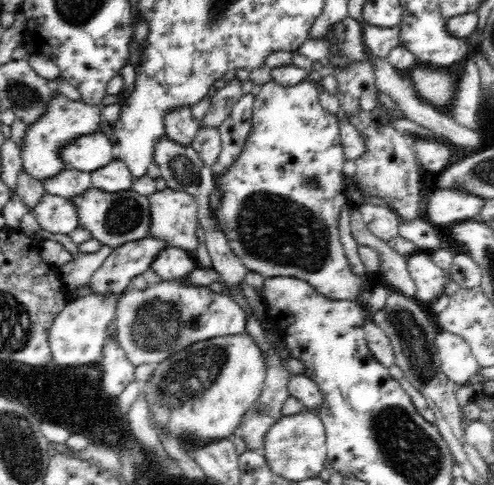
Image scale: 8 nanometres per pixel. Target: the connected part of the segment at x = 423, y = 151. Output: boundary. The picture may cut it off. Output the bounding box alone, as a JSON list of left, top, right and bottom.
[414,138,454,174]

